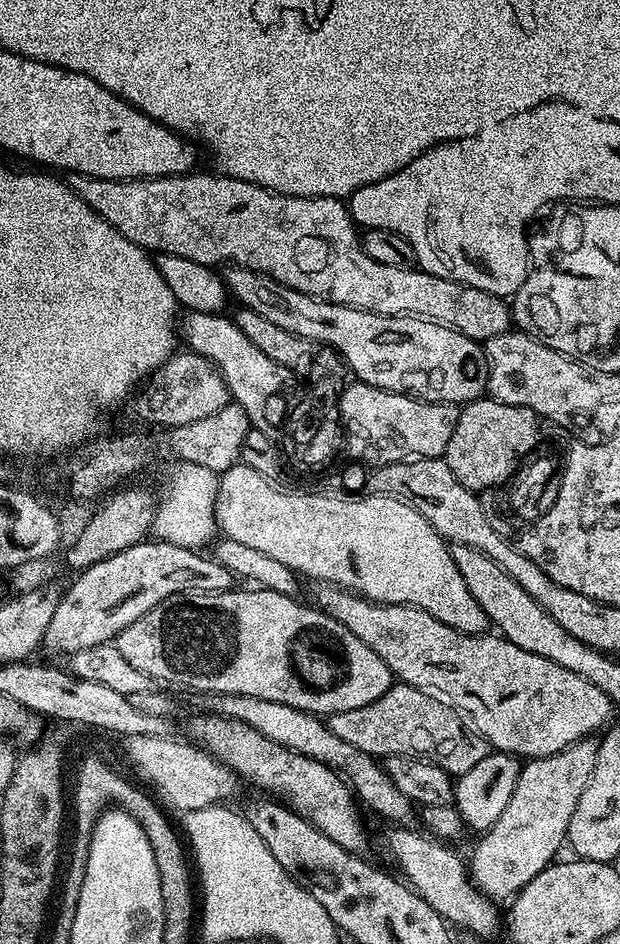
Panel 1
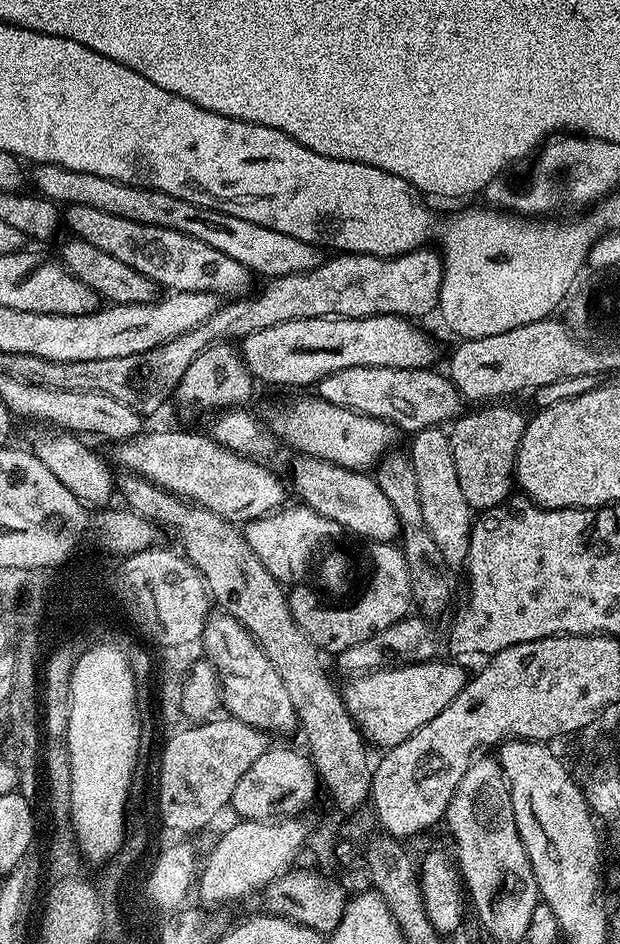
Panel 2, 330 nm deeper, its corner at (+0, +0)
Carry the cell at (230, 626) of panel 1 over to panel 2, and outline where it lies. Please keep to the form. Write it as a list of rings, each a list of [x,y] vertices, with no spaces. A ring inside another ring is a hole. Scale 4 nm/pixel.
[[[439,658],[421,660],[419,664],[397,664],[387,668],[374,668],[366,672],[353,675],[348,685],[342,688],[343,700],[353,717],[356,727],[361,733],[376,742],[380,750],[387,750],[406,742],[410,734],[414,734],[432,718],[441,714],[446,706],[458,697],[470,679],[469,673],[464,673],[456,664],[443,664]]]

